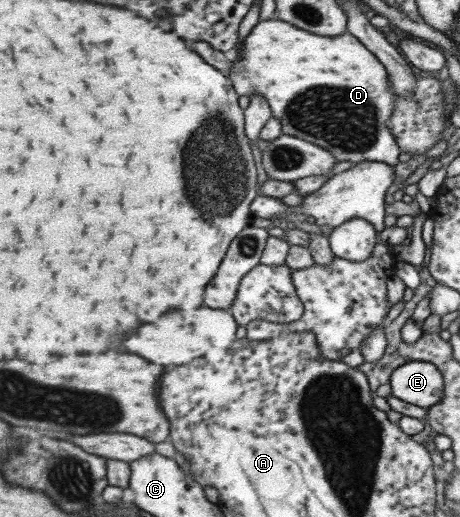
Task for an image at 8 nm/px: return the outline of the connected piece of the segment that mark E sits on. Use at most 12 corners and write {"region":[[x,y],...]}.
{"region":[[406,361],[388,383],[395,398],[425,409],[443,394],[429,362]]}

